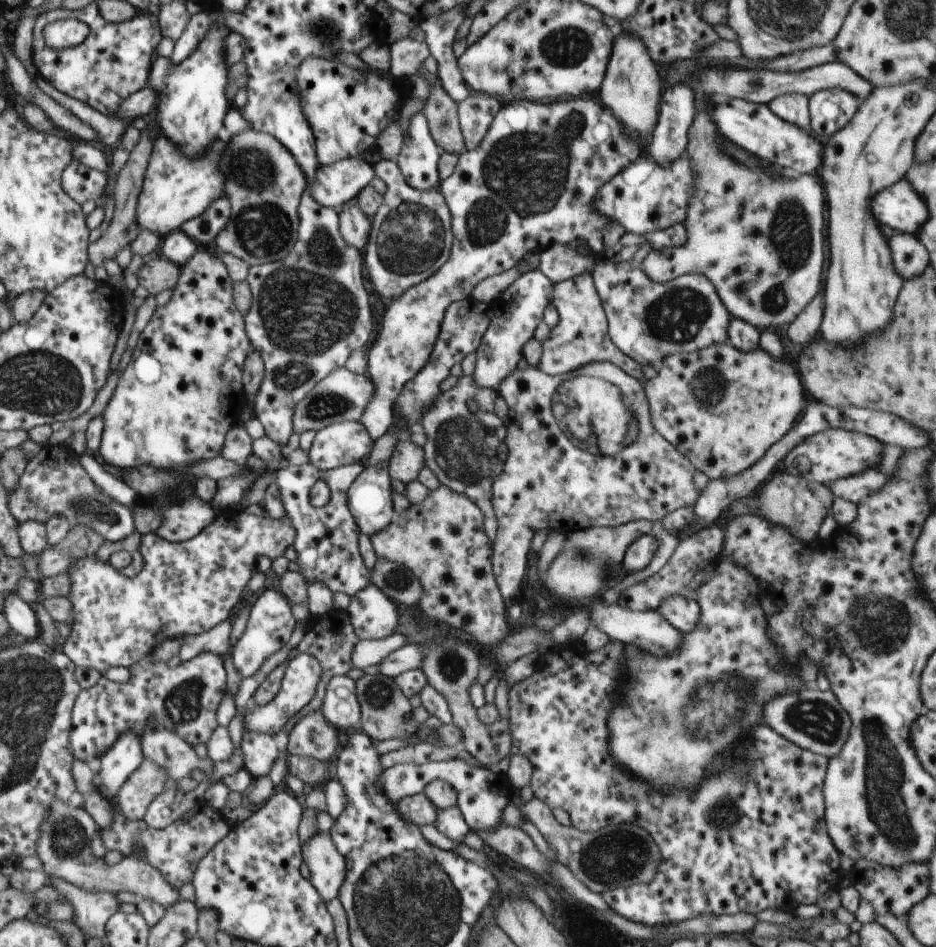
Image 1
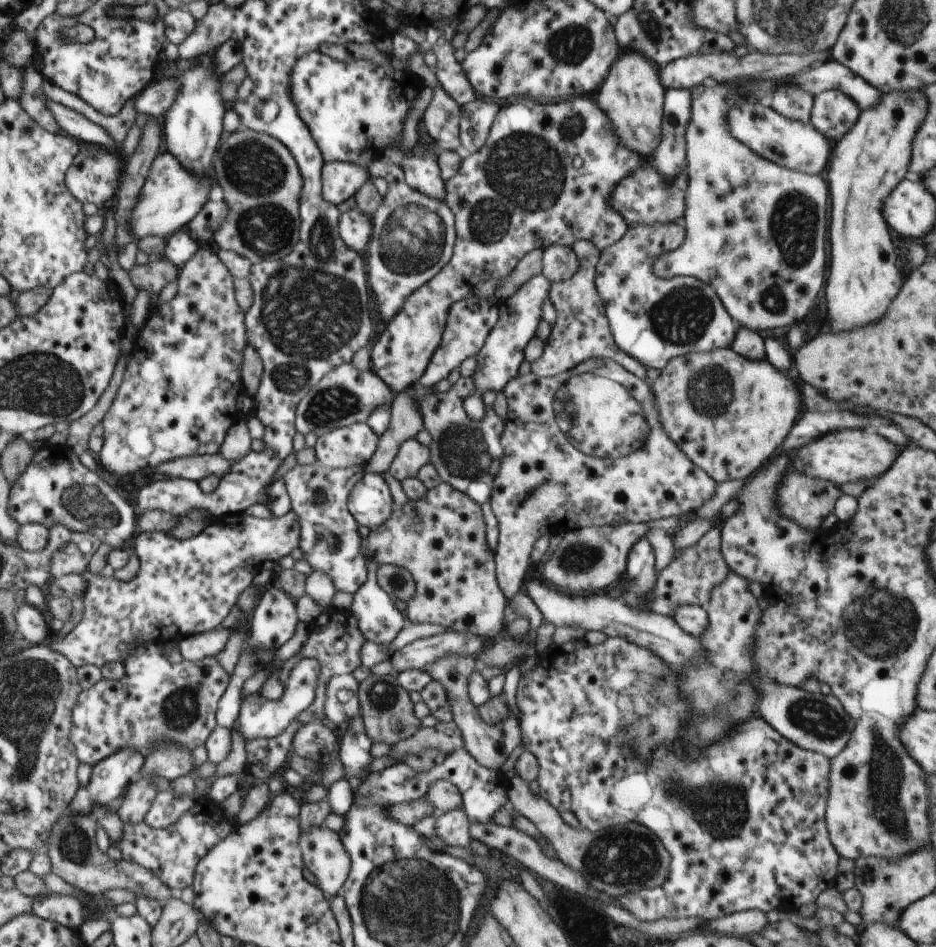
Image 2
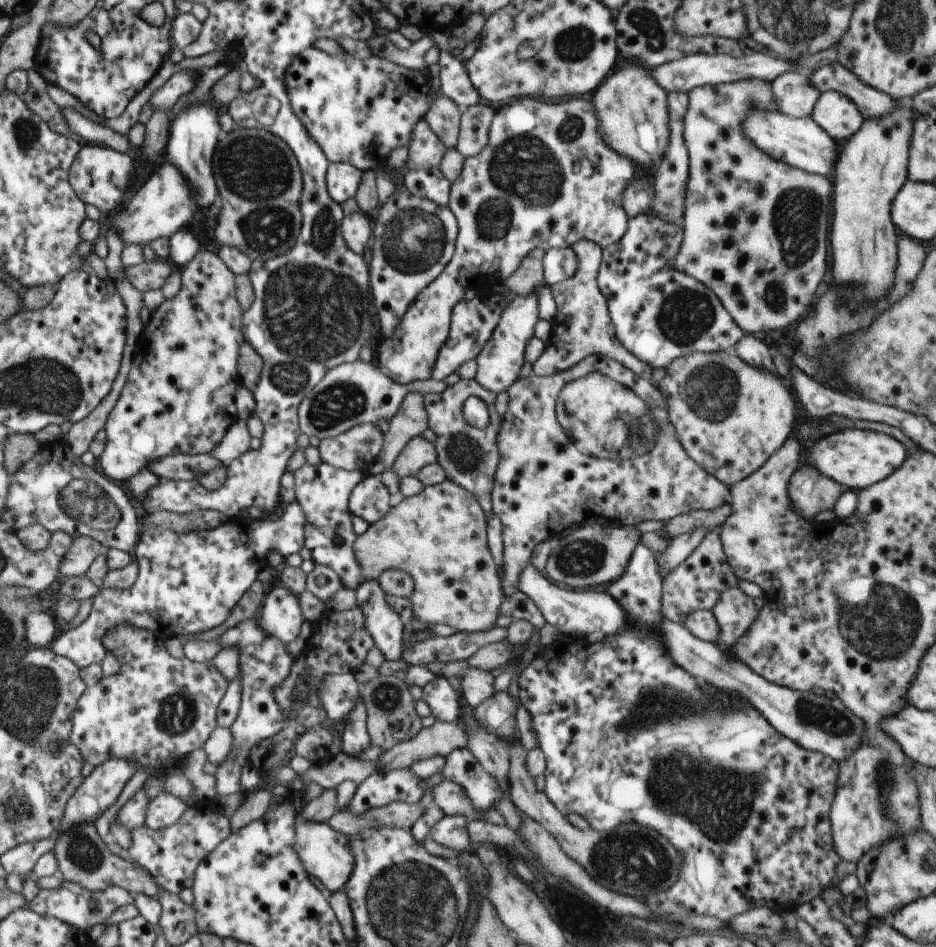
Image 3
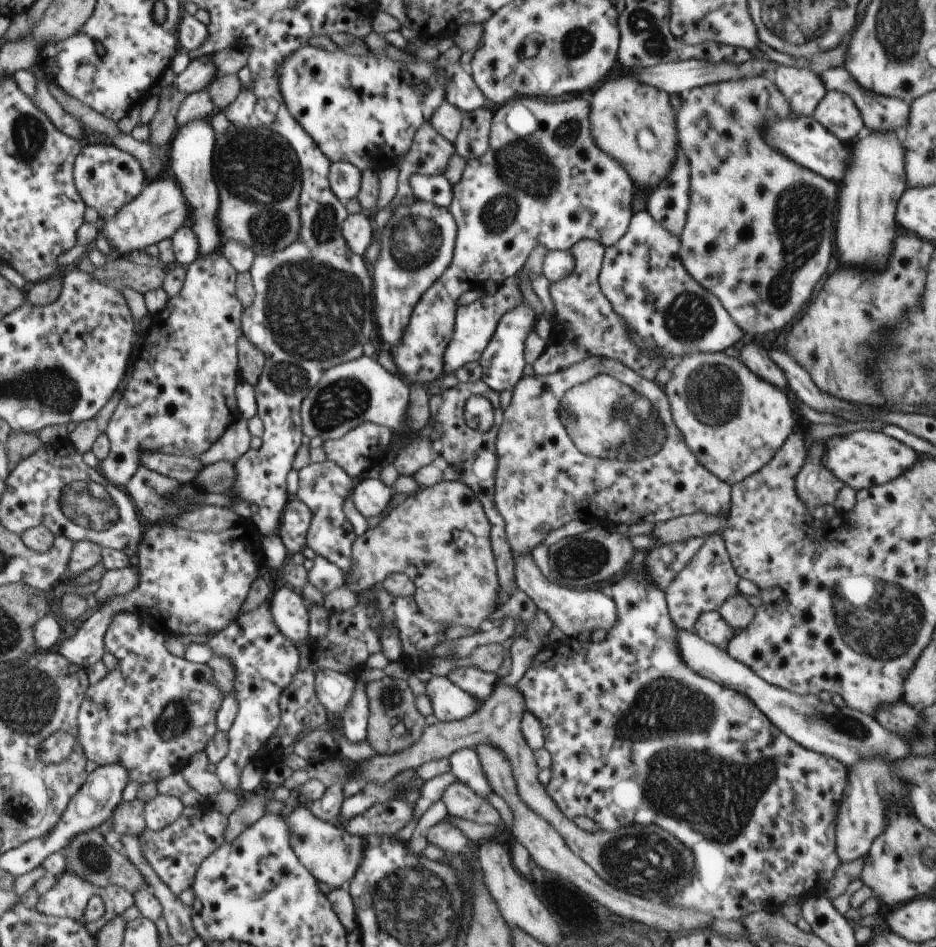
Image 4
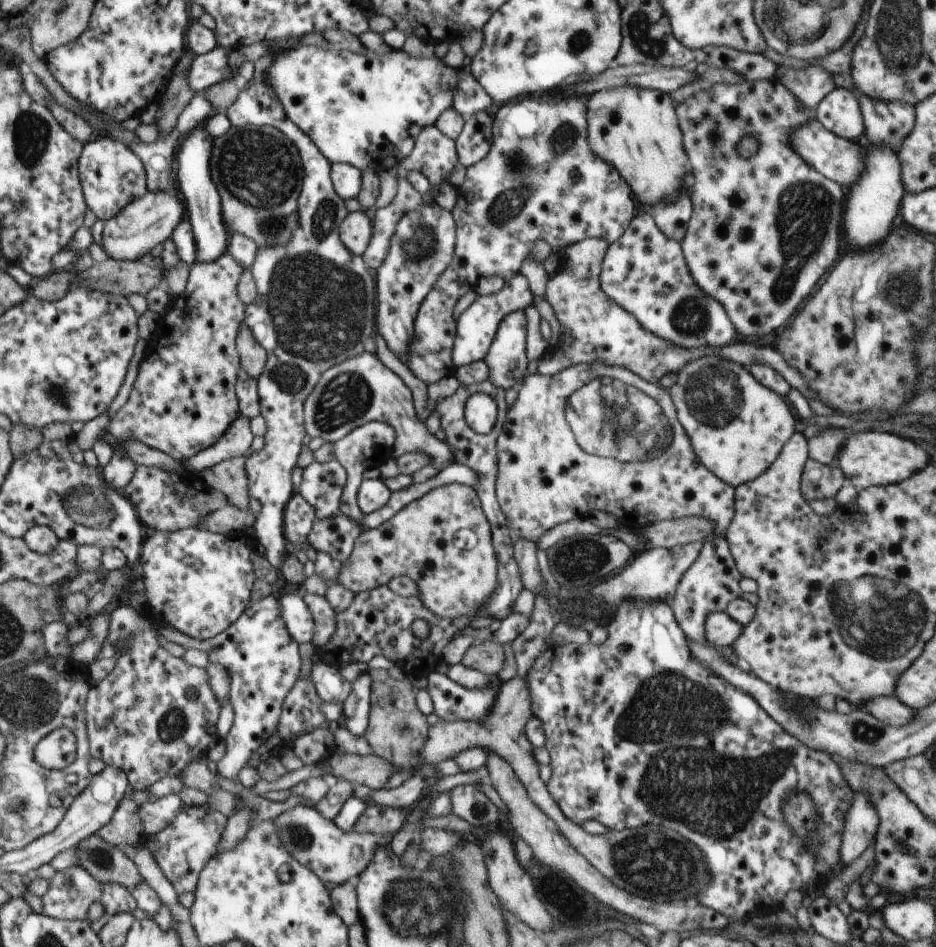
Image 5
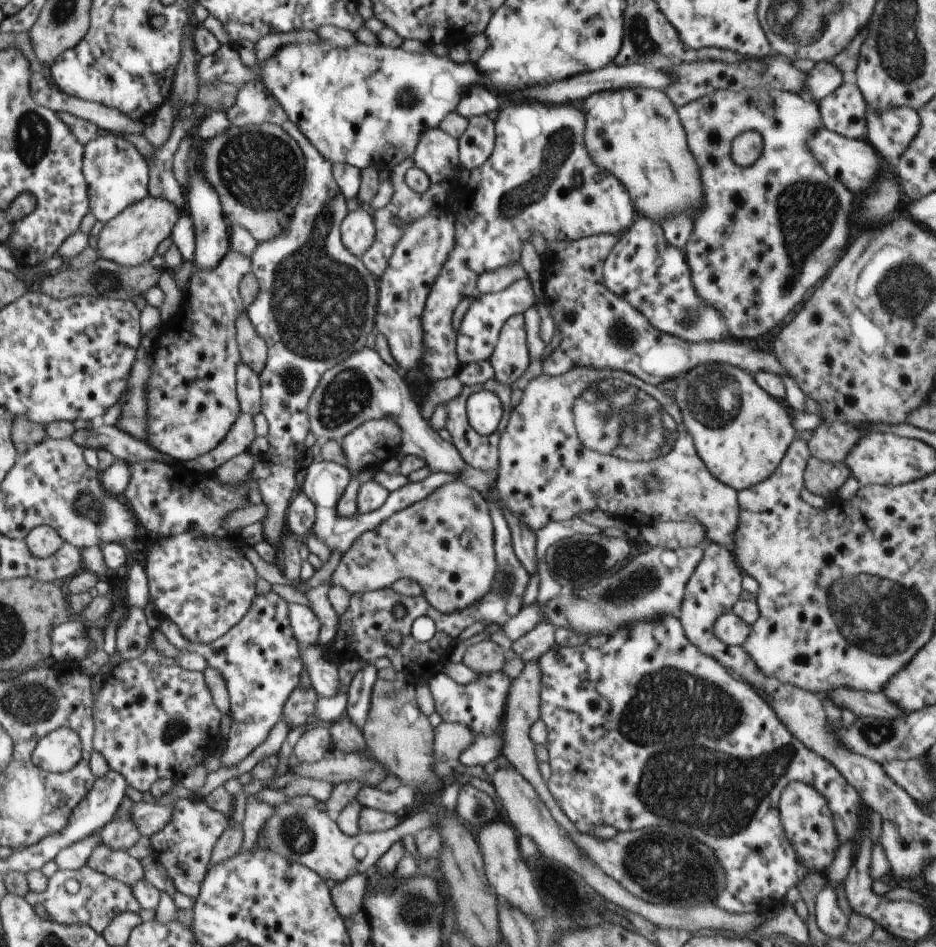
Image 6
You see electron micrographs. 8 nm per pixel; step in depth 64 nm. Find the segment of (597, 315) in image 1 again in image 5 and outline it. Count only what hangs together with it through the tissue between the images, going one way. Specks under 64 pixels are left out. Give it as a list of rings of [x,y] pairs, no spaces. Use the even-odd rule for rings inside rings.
[[[592,237],[560,250],[566,263],[556,270],[554,276],[549,276],[544,297],[546,302],[550,303],[560,323],[562,334],[558,342],[554,346],[549,346],[542,358],[537,360],[538,374],[554,376],[569,366],[578,363],[594,364],[598,361],[602,364],[626,368],[646,382],[659,384],[662,376],[668,373],[678,374],[688,362],[714,354],[746,368],[750,368],[756,362],[766,364],[781,374],[791,388],[796,388],[804,398],[808,398],[809,401],[818,399],[818,396],[810,390],[804,376],[796,368],[792,368],[775,348],[761,348],[751,343],[736,341],[716,348],[714,346],[685,348],[676,346],[668,340],[662,340],[652,332],[646,332],[630,312],[614,304],[612,298],[608,298],[601,289],[599,278],[608,246],[610,244],[604,238]]]

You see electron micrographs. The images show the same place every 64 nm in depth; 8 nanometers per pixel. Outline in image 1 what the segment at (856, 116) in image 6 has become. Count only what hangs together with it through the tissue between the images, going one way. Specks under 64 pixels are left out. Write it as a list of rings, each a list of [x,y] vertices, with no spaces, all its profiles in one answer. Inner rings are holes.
[[[827,88],[808,97],[810,124],[815,136],[834,136],[844,130],[856,116],[861,101],[858,96],[842,90]]]

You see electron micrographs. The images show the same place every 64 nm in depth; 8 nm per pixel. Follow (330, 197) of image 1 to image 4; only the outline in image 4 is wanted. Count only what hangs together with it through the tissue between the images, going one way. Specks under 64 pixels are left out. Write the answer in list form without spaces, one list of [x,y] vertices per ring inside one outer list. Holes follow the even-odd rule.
[[[333,162],[329,168],[329,182],[334,196],[345,204],[360,192],[361,170],[350,162]]]

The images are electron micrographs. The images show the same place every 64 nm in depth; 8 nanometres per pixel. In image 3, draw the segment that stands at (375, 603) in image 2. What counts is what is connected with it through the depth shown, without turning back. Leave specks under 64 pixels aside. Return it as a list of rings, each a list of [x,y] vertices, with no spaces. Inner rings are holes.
[[[377,580],[363,582],[356,589],[357,607],[364,612],[364,628],[374,638],[386,660],[402,659],[404,627],[400,616],[386,602],[387,594]]]

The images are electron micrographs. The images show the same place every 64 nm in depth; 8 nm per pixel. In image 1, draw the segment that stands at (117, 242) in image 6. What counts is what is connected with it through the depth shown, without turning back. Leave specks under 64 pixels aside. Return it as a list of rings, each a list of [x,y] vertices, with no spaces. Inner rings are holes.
[[[169,138],[156,139],[137,200],[136,220],[139,232],[148,230],[166,237],[169,233],[178,231],[184,222],[202,216],[208,206],[224,196],[224,176],[218,166],[224,148],[226,143],[216,140],[202,158],[186,158]]]

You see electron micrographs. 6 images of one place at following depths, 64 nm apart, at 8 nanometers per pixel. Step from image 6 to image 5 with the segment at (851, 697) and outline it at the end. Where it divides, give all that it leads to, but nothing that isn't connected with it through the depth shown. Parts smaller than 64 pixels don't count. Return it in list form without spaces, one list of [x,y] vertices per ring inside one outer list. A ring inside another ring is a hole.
[[[894,695],[878,696],[878,698],[866,700],[866,704],[860,706],[858,710],[871,714],[874,718],[882,720],[890,726],[904,726],[910,722],[910,718],[914,714],[911,708],[904,706],[900,700],[896,700]]]

